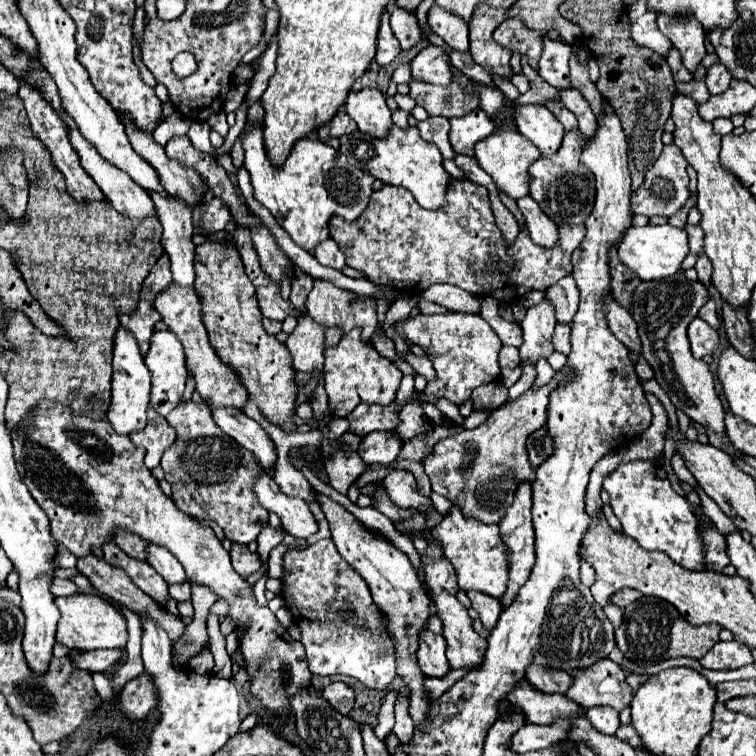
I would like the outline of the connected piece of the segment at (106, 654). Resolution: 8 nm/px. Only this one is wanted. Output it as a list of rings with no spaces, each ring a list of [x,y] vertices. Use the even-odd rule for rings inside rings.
[[[112,648],[112,650],[92,650],[92,652],[84,652],[80,656],[74,658],[74,666],[90,670],[90,672],[106,672],[110,666],[118,664],[122,658],[122,650],[120,648]]]

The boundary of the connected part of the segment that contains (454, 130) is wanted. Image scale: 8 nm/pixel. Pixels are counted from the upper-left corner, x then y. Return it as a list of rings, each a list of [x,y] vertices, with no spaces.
[[[476,108],[464,118],[450,120],[450,144],[454,152],[474,156],[474,144],[488,138],[494,130],[496,126],[492,124],[492,120],[488,120],[488,116],[484,116],[484,112]]]

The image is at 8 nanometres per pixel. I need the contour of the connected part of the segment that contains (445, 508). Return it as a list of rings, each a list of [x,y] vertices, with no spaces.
[[[432,491],[430,498],[435,510],[445,517],[450,511],[452,503],[447,498],[436,494],[434,491]]]

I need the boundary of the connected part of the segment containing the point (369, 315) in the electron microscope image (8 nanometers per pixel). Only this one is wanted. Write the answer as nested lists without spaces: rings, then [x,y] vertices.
[[[314,282],[312,292],[308,294],[308,314],[316,320],[316,324],[324,326],[324,328],[340,328],[344,334],[348,334],[352,328],[362,328],[362,342],[370,342],[378,320],[376,320],[376,304],[372,298],[352,298],[354,294],[350,290],[342,290],[330,282]]]

